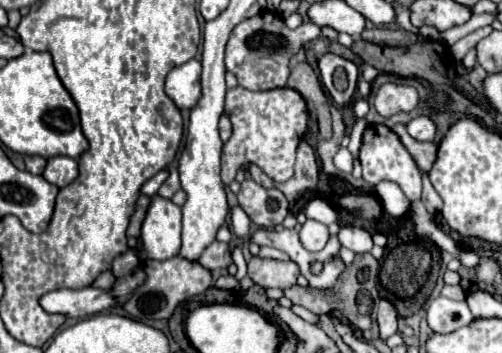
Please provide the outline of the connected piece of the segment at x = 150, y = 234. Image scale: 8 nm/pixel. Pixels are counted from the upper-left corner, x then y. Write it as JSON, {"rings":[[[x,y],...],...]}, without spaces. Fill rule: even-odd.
{"rings":[[[160,195],[152,197],[148,213],[142,223],[142,245],[144,249],[136,255],[140,259],[170,259],[180,251],[182,235],[182,209],[170,199]]]}

